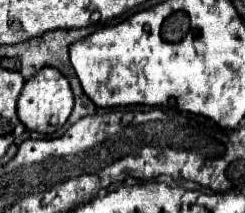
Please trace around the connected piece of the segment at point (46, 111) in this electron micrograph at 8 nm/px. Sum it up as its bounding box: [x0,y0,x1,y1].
[17,68,73,134]

